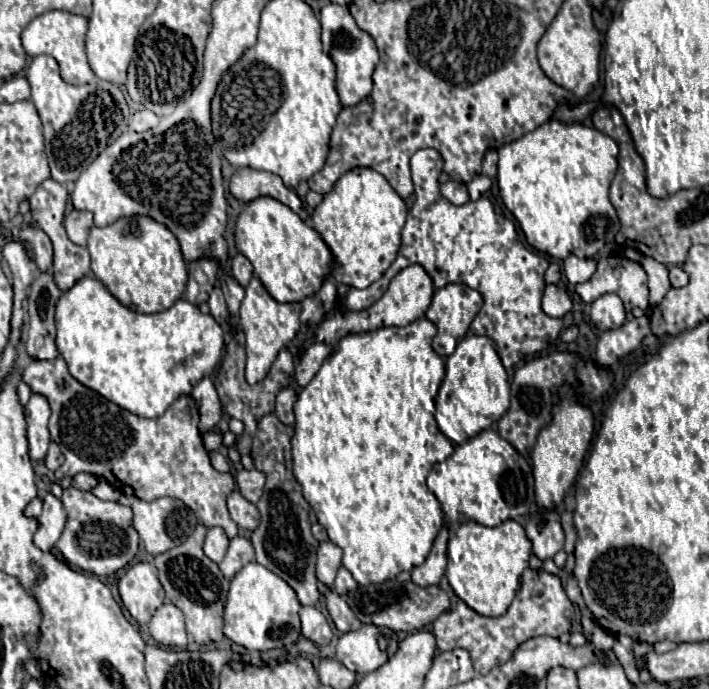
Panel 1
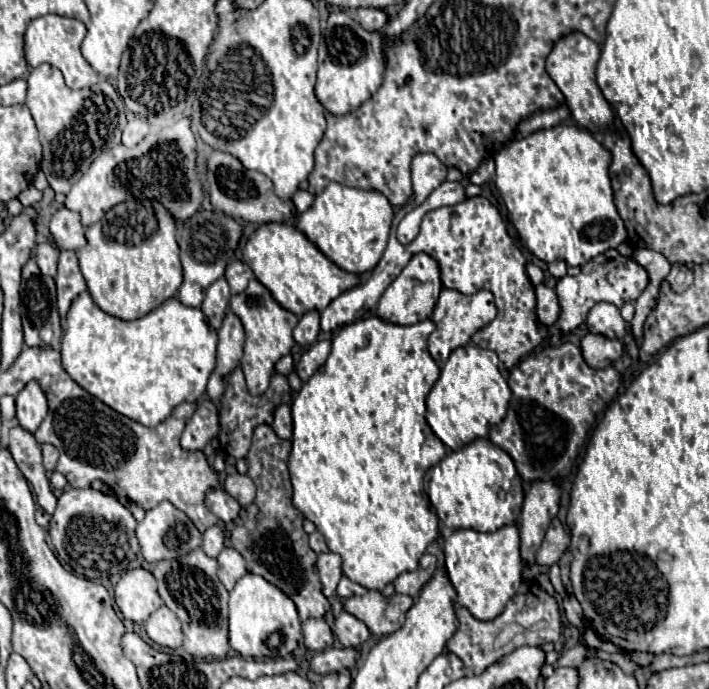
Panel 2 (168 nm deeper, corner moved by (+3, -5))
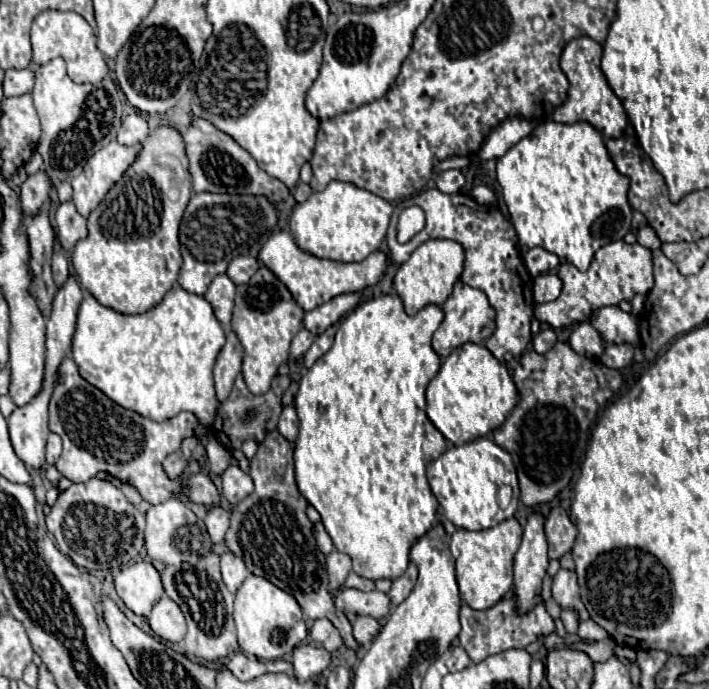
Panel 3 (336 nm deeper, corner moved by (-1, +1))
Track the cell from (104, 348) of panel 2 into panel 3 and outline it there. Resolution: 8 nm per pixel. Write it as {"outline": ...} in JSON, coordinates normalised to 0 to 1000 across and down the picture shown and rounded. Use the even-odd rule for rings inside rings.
{"outline":[[[255,417],[236,422],[233,434],[199,457],[173,457],[142,443],[128,425],[117,425],[109,454],[109,480],[103,486],[103,521],[120,553],[142,565],[165,588],[185,594],[207,608],[233,611],[255,597],[269,597],[281,605],[286,620],[295,620],[306,599],[306,579],[300,565],[300,530],[317,501],[317,483],[295,440],[275,425]]]}

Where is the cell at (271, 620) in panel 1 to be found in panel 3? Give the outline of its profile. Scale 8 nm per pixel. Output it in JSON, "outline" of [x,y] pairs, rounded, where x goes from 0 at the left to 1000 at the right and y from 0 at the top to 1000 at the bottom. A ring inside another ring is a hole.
{"outline":[[[351,835],[337,852],[331,866],[329,898],[331,898],[340,945],[362,956],[405,954],[416,942],[416,936],[433,925],[433,907],[425,881],[413,869],[413,864],[396,858],[374,837],[362,837],[362,835]]]}

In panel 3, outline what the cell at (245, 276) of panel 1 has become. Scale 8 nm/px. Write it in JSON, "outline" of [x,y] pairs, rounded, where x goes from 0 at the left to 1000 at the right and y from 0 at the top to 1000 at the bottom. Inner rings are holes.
{"outline":[[[337,370],[334,376],[329,376],[329,379],[323,382],[320,399],[323,399],[323,405],[329,405],[329,411],[331,411],[331,414],[340,414],[340,411],[348,411],[348,408],[360,399],[360,393],[362,393],[362,390],[365,390],[362,376]]]}

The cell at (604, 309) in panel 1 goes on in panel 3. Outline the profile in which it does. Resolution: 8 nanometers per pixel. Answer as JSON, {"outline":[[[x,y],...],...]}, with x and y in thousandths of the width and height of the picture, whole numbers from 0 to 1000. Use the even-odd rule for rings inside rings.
{"outline":[[[867,443],[848,446],[848,448],[836,451],[831,469],[845,480],[848,492],[853,498],[901,501],[898,463],[890,454],[882,454],[873,446],[867,446]]]}

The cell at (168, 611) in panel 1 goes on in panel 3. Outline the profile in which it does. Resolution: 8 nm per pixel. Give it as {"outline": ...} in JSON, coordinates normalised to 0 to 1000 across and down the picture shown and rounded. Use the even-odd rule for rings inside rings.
{"outline":[[[227,866],[216,878],[216,887],[207,901],[210,901],[210,910],[216,913],[216,919],[233,930],[252,933],[261,925],[261,916],[264,916],[261,896],[258,896],[252,878],[247,872],[241,872],[238,866]]]}

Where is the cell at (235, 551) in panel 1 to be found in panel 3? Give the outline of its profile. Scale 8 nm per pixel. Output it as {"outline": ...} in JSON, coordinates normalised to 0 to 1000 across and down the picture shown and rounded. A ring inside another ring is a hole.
{"outline":[[[317,800],[312,806],[312,835],[315,835],[315,843],[326,861],[331,861],[340,852],[348,832],[351,829],[348,829],[346,817],[340,817],[340,811],[334,811],[329,803]]]}

